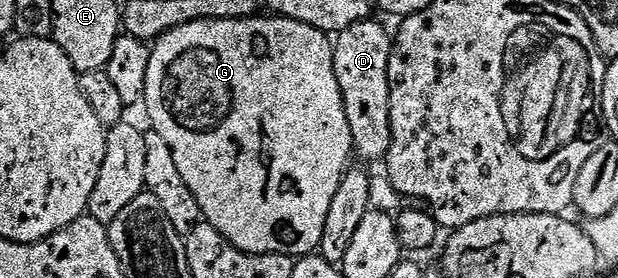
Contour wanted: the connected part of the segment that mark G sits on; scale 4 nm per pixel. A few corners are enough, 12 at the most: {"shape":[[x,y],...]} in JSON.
{"shape":[[278,16],[151,46],[203,218],[311,256],[353,158],[332,39]]}

